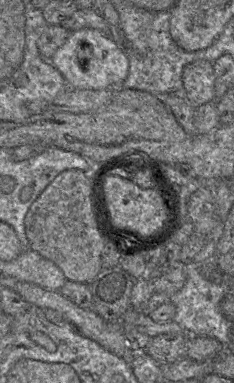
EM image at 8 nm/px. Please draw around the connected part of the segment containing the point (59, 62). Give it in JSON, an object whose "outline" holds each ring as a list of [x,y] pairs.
{"outline":[[[97,29],[70,31],[66,42],[55,52],[51,63],[65,78],[68,87],[85,90],[113,90],[122,85],[129,71],[129,58],[110,35]]]}

